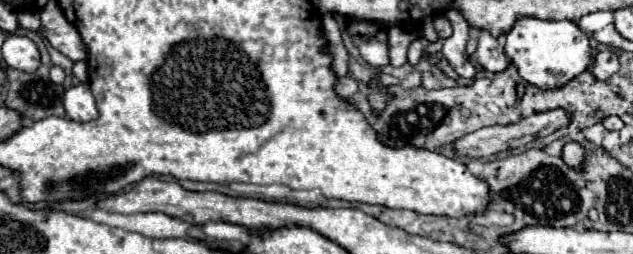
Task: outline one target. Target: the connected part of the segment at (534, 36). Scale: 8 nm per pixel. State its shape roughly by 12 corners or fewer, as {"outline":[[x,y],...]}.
{"outline":[[524,16],[506,56],[540,90],[566,86],[592,64],[572,20]]}

